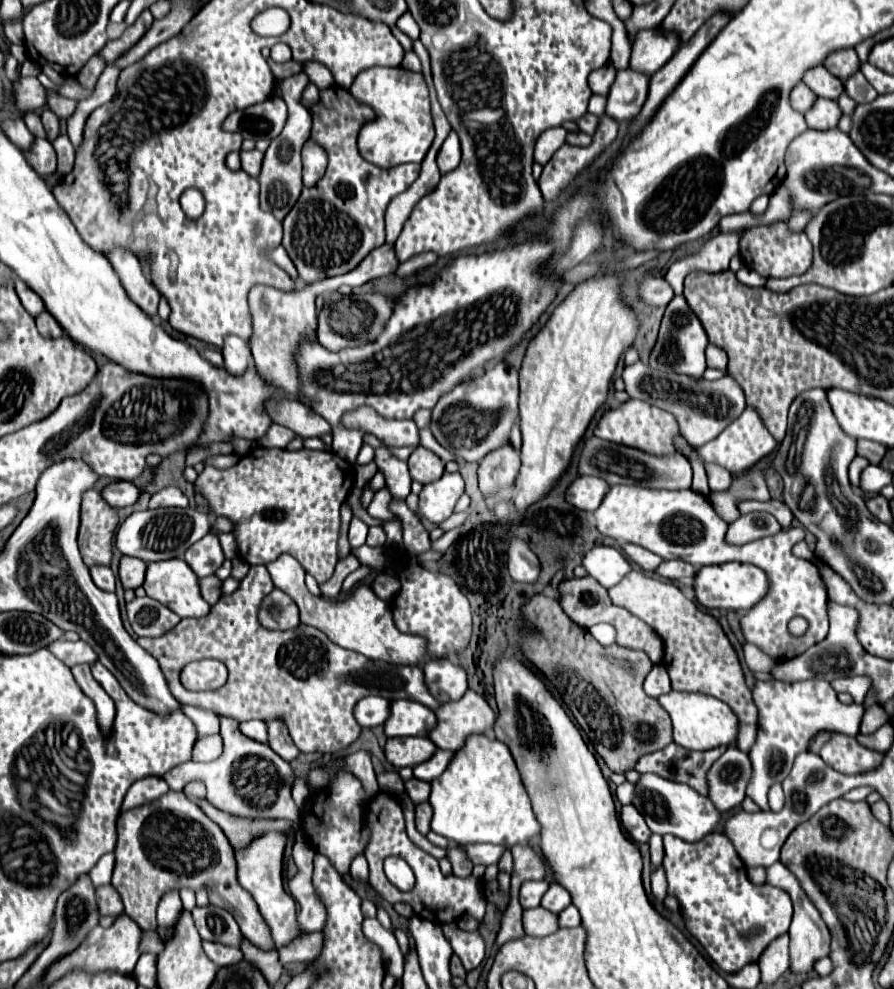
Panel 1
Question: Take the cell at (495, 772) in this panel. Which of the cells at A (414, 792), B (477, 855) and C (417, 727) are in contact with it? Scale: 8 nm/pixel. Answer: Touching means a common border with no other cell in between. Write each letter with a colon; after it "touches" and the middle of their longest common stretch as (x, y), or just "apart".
A: touches (430, 791)
B: touches (487, 842)
C: apart

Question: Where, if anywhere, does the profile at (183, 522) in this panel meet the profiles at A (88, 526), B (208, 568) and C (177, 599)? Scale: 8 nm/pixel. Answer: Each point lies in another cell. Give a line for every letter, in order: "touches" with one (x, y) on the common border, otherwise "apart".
A: touches (115, 533)
B: touches (194, 542)
C: touches (165, 559)

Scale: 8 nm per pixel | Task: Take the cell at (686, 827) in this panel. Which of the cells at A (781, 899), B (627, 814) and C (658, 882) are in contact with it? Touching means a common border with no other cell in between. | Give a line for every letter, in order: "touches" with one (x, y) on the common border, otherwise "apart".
A: touches (687, 840)
B: touches (642, 816)
C: apart

